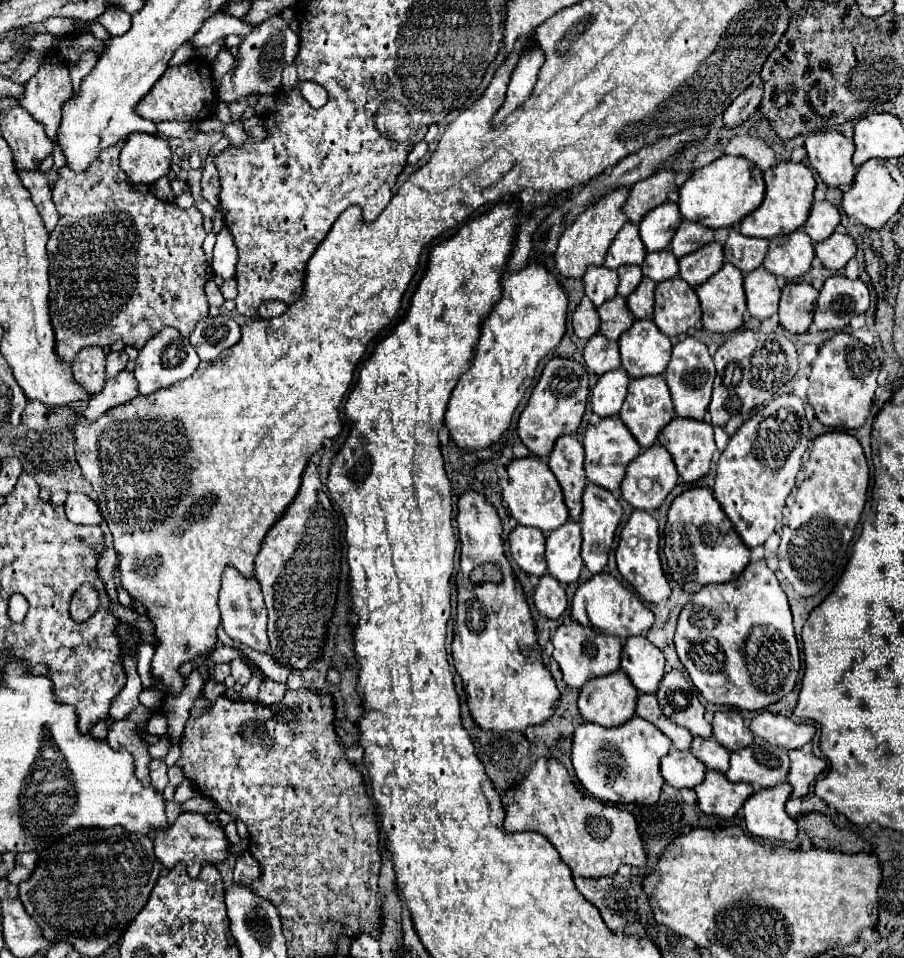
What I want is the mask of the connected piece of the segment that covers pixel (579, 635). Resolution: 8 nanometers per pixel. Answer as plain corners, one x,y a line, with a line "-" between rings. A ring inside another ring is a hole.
571,621
569,625
561,625
555,631
555,635
551,637
551,643
553,643
553,659
557,661
563,673
563,681
573,689
583,687
587,679
609,675
619,669
619,657
621,657
619,637
603,635
603,633
597,633
595,629
589,629

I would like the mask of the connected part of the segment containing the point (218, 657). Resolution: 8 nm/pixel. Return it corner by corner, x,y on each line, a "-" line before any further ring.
217,645
217,647
211,651
211,659
213,659
215,663
229,663
229,661
233,661
235,657
245,659
245,655
237,653
237,649
233,649
233,647
225,647
225,645

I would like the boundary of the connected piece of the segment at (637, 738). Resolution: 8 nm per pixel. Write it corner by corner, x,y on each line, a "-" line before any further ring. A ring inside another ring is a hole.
633,715
625,725
601,727
581,723
573,733
571,761
583,789
605,803
655,805
665,783
659,773
659,761
669,753
671,741
649,721

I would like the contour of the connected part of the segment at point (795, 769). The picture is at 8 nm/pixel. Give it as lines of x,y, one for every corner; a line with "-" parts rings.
801,749
789,751
789,759
791,759
791,769
789,769
787,781
793,787
791,797
803,797
807,795
809,785
815,781
815,777
825,771
827,763
815,757
813,753
805,753

